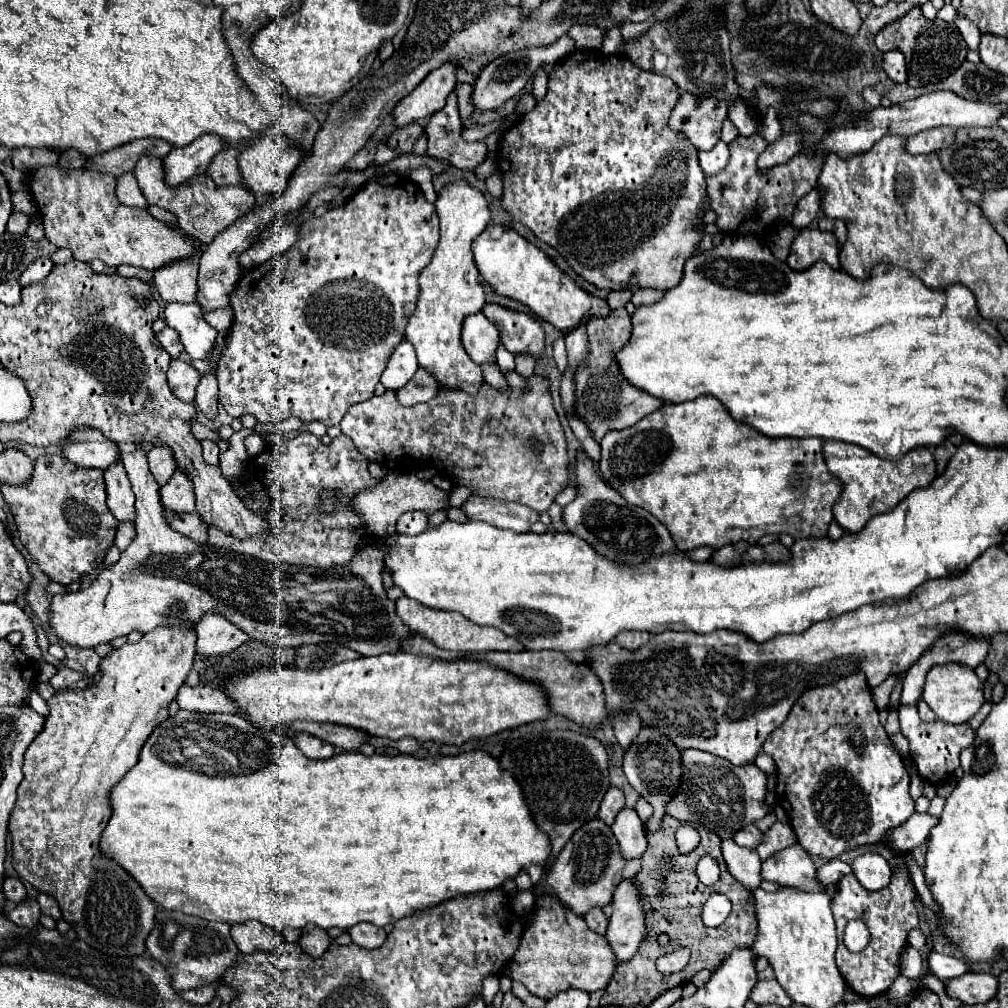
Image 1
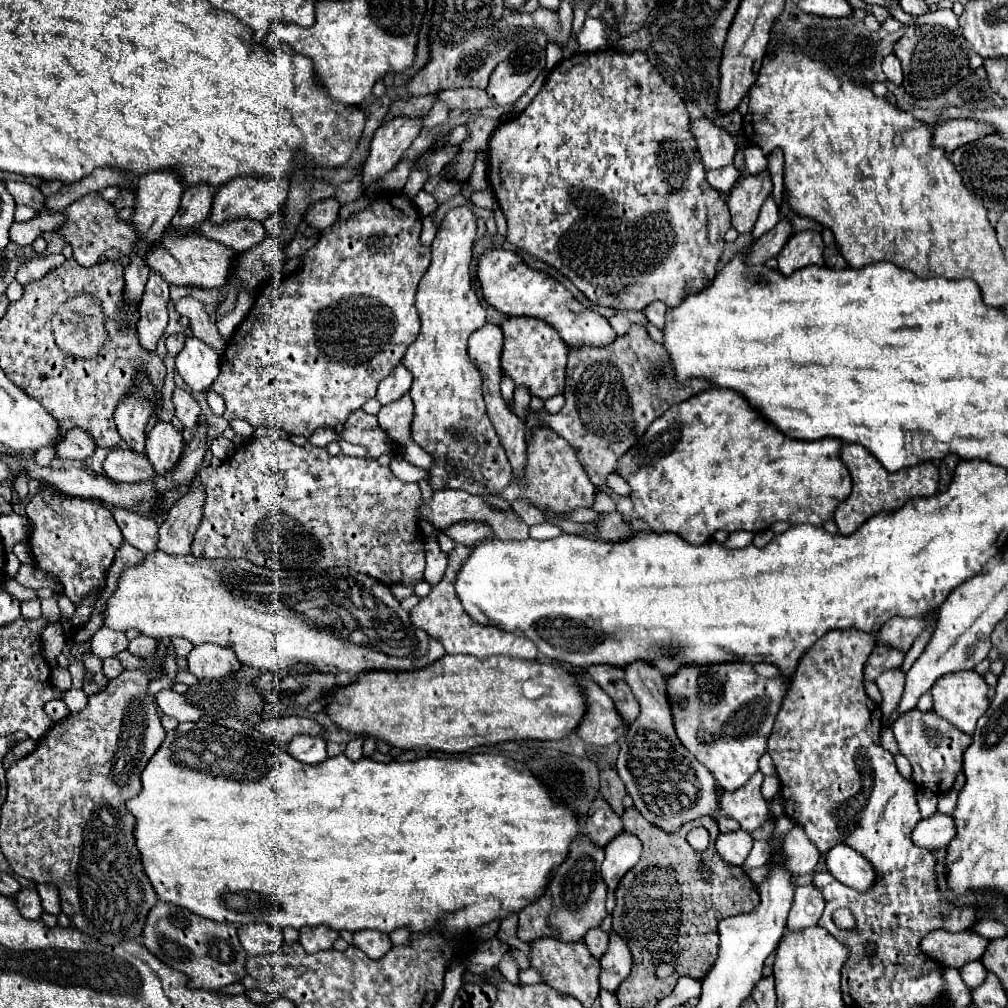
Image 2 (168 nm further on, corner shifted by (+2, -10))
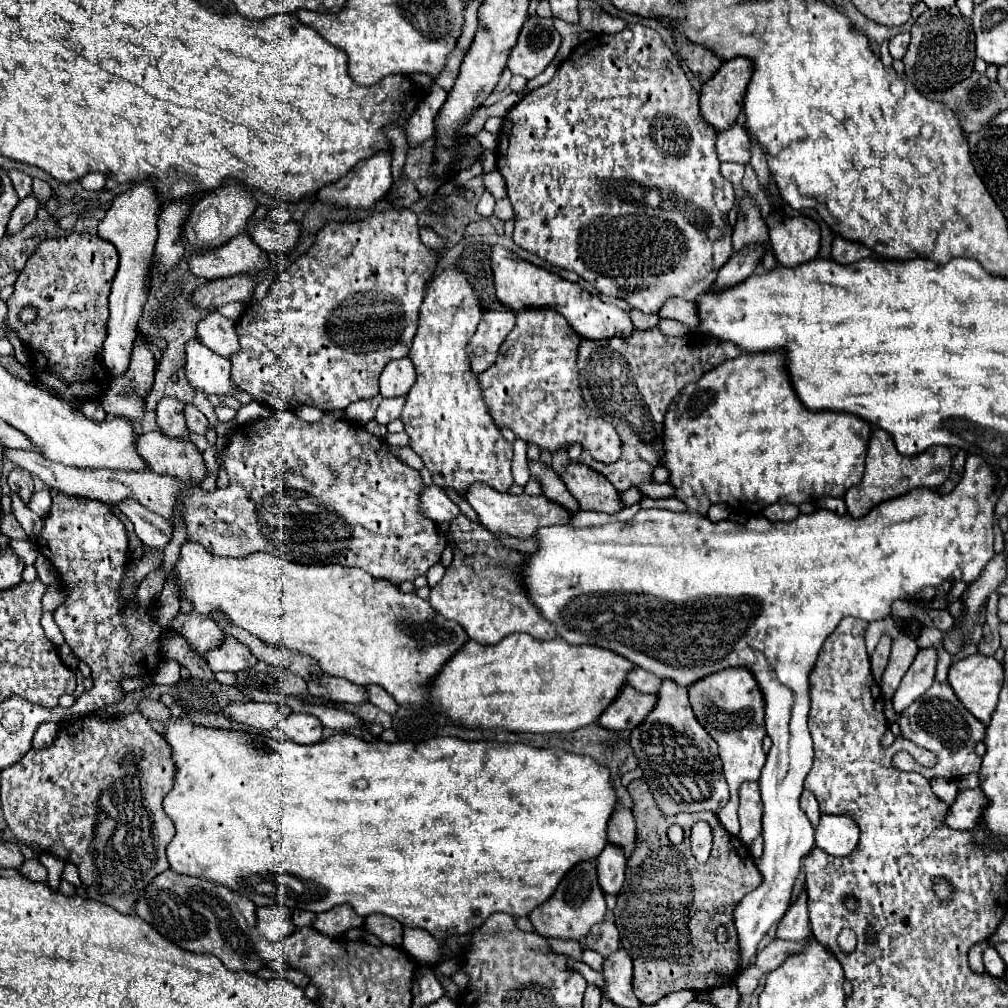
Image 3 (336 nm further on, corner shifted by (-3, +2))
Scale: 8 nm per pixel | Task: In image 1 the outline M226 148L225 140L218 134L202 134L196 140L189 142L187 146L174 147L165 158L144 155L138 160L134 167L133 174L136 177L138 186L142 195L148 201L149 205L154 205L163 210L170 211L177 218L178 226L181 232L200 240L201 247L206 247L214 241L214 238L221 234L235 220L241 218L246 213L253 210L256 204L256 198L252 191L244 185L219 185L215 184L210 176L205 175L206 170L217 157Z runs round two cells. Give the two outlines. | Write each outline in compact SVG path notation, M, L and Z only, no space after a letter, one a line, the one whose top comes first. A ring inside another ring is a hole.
M210 133L202 134L187 146L174 147L163 159L167 184L179 186L193 176L205 175L214 157L225 148L225 140L218 134Z
M142 156L134 167L133 174L148 204L174 214L181 232L200 240L202 248L211 244L235 220L253 210L256 204L254 193L244 185L215 184L208 175L193 176L179 186L169 185L164 171L164 160L160 157Z

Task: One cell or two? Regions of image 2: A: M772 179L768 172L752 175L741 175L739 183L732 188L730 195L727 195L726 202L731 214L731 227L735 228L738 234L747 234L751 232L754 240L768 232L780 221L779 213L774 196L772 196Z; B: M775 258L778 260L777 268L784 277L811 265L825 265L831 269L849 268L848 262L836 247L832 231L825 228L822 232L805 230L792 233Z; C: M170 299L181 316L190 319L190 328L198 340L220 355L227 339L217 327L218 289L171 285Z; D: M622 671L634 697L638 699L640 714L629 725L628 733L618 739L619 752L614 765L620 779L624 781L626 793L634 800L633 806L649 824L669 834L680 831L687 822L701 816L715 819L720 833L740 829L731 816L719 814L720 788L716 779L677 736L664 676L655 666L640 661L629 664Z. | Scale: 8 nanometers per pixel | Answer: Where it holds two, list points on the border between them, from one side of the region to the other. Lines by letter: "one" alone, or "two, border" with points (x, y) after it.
A: two, border (771, 195), (762, 202), (751, 232)
B: two, border (821, 232), (823, 244), (822, 257), (825, 264)
C: one
D: one

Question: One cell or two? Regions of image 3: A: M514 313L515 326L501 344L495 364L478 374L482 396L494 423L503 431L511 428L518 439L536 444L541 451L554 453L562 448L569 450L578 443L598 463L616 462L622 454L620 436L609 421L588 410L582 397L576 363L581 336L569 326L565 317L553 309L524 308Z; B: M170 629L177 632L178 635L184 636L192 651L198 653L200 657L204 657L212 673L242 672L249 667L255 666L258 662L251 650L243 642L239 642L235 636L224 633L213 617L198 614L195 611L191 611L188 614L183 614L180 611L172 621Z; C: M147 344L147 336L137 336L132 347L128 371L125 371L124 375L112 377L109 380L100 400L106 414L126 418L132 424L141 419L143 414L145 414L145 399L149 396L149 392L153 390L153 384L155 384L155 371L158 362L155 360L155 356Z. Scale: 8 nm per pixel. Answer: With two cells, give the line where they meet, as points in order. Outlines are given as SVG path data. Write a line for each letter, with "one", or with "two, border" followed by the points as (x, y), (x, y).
A: one
B: two, border (224, 633), (220, 642), (211, 647), (204, 656)
C: one

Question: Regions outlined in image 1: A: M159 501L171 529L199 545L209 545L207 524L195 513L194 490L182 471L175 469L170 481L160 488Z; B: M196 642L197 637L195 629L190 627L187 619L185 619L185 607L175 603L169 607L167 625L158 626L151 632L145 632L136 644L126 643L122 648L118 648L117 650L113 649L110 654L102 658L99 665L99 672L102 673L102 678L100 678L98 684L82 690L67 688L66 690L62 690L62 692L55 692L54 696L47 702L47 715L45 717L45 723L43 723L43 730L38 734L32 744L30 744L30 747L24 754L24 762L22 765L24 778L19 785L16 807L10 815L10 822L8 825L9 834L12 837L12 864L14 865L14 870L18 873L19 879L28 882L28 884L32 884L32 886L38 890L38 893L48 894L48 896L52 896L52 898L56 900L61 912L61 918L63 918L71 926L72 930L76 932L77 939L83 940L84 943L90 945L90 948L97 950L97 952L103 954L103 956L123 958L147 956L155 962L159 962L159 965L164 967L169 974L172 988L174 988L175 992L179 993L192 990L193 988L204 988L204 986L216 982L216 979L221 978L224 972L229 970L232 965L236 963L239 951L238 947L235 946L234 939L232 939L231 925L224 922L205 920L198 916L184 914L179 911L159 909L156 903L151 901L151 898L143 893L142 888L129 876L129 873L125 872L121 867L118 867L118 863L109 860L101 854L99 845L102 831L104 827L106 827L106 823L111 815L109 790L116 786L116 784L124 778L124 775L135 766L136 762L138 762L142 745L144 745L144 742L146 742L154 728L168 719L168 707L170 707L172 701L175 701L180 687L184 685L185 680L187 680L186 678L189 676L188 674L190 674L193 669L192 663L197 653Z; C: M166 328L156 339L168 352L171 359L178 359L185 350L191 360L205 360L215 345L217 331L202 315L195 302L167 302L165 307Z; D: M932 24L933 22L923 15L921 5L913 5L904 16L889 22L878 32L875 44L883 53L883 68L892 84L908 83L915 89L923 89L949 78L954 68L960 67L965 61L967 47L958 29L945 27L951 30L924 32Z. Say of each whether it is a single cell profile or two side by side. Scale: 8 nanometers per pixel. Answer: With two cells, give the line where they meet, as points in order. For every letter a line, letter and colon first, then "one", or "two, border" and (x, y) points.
A: two, border (165, 513), (169, 512), (172, 515), (194, 513)
B: two, border (158, 908), (155, 911), (153, 927), (145, 938), (144, 947), (146, 955)
C: two, border (167, 326), (177, 333), (185, 349)
D: two, border (883, 53), (897, 49), (904, 56), (907, 82)

